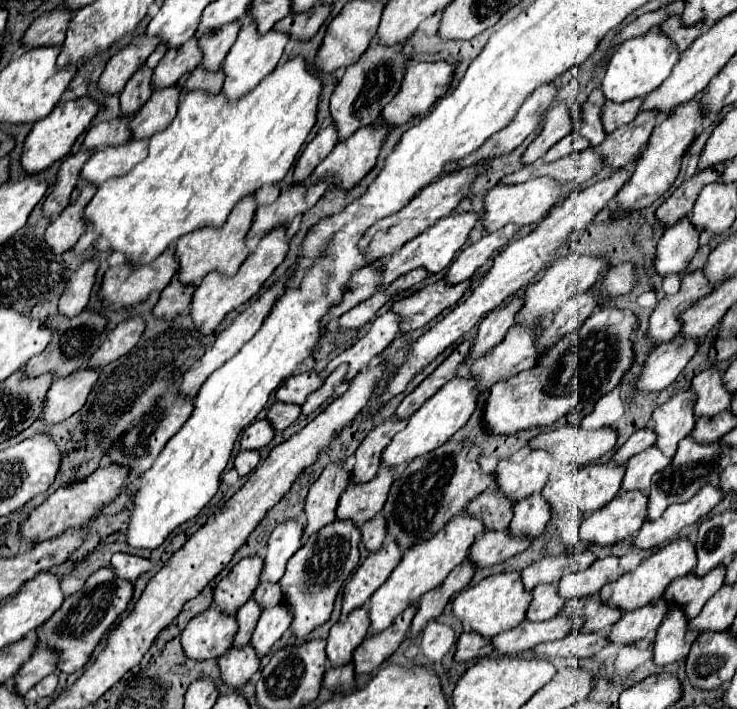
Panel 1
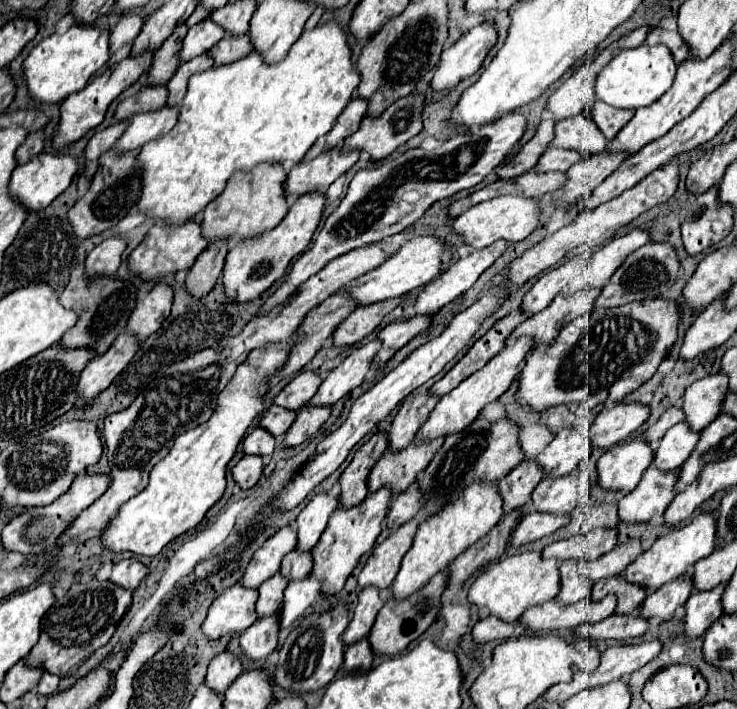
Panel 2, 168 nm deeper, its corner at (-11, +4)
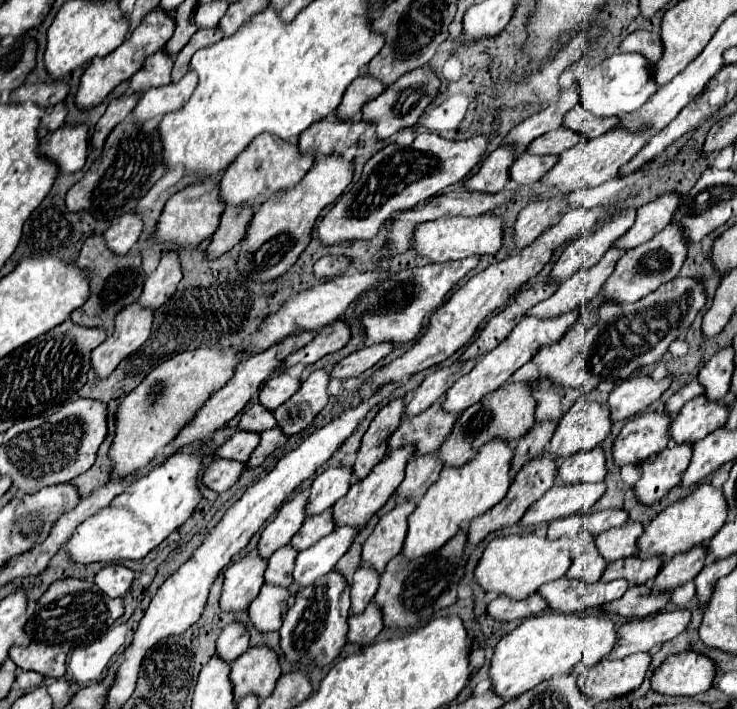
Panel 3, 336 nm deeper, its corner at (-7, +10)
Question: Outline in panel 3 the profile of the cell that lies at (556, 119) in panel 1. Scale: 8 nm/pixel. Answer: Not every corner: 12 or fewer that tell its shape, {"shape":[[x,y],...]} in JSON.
{"shape":[[499,147],[465,181],[465,189],[499,193],[509,181],[513,149]]}

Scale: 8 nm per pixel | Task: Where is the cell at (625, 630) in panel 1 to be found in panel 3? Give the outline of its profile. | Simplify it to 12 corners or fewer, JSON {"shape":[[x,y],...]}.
{"shape":[[707,545],[667,561],[655,591],[671,591],[697,577]]}

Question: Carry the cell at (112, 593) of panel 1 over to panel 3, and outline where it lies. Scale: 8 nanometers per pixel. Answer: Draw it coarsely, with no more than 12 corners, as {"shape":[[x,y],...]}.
{"shape":[[55,581],[13,645],[25,671],[65,675],[65,657],[123,615],[95,583]]}

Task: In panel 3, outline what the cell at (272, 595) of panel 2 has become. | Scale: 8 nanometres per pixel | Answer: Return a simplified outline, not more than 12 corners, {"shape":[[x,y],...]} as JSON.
{"shape":[[279,547],[269,559],[265,583],[289,587],[297,549]]}

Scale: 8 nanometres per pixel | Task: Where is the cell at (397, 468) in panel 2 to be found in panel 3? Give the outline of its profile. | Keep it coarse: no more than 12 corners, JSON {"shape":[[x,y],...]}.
{"shape":[[439,401],[403,417],[389,449],[415,445],[433,453],[449,437],[459,415]]}

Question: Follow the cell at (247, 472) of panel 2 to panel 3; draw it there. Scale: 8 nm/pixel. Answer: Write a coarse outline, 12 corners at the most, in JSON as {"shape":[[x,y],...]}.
{"shape":[[215,459],[201,483],[215,493],[227,491],[245,463]]}

